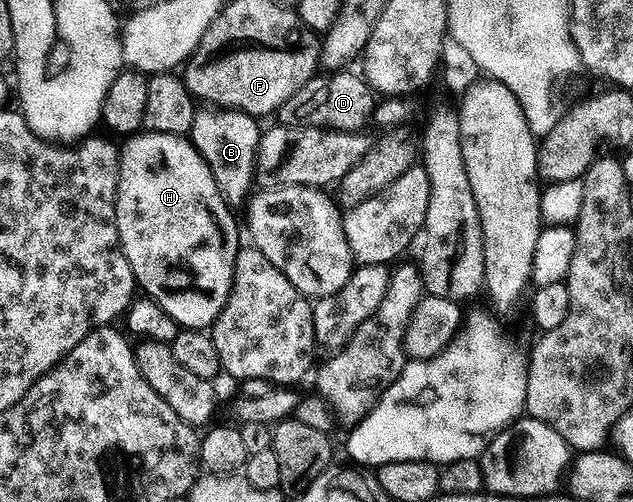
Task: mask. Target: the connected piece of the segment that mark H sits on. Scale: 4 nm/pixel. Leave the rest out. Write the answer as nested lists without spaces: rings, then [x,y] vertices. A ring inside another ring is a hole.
[[[142,130],[130,135],[124,141],[123,148],[133,148],[133,152],[121,152],[125,184],[117,184],[117,233],[126,253],[134,257],[150,256],[150,260],[141,264],[142,272],[140,268],[135,280],[136,287],[140,291],[142,288],[156,307],[166,312],[182,329],[208,329],[223,310],[233,289],[239,241],[237,224],[229,213],[232,212],[230,205],[222,198],[207,162],[185,136]],[[165,252],[169,252],[169,260],[161,264]]]

